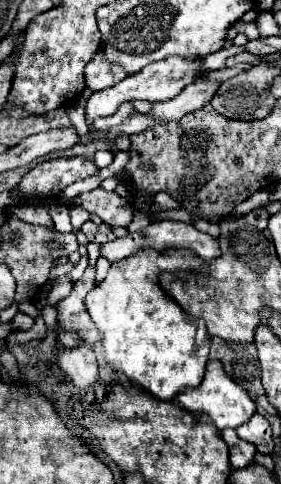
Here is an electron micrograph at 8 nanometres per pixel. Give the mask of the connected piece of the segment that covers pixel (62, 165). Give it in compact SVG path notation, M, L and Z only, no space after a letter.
M58 158L48 160L44 164L34 166L18 186L20 194L26 194L30 200L32 196L36 200L48 196L48 194L60 194L62 188L74 184L76 180L88 178L98 172L98 166L86 166L86 158Z

